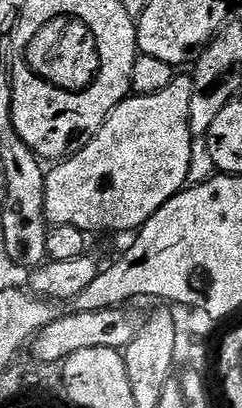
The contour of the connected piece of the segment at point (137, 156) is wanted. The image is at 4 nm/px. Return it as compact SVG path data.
M176 76L169 88L156 94L135 94L123 102L105 120L105 124L82 150L64 158L46 171L45 212L51 226L81 228L88 235L106 230L138 231L174 195L188 185L191 143L189 104L193 100L191 78Z

